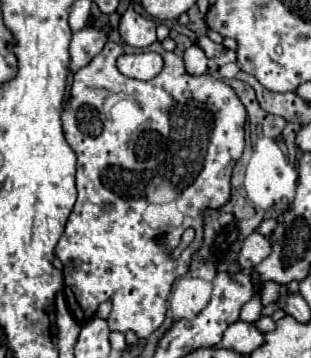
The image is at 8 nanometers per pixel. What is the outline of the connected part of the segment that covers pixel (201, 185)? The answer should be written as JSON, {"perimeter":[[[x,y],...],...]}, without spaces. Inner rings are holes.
{"perimeter":[[[106,42],[102,52],[74,74],[70,100],[62,110],[62,128],[66,142],[78,158],[78,198],[54,254],[64,264],[64,296],[68,310],[80,324],[94,316],[100,302],[110,300],[110,328],[120,332],[132,330],[138,338],[148,338],[164,322],[166,300],[174,280],[188,272],[192,256],[202,246],[204,210],[220,210],[230,202],[232,170],[244,150],[246,108],[236,92],[222,80],[210,74],[188,74],[182,58],[174,52],[166,52],[160,42],[150,44],[144,52],[158,52],[162,56],[162,72],[146,82],[126,78],[118,72],[116,58],[128,52],[140,50]],[[116,92],[124,92],[136,100],[136,104],[130,102],[126,114],[116,116],[104,110],[106,96]],[[188,102],[200,106],[190,108],[186,106]],[[176,104],[186,106],[186,120],[182,120],[184,128],[178,128],[180,132],[172,132],[170,126],[170,112]],[[140,178],[154,178],[152,188],[142,192],[138,184]],[[154,186],[174,186],[178,192],[176,206],[184,212],[182,226],[164,236],[152,230],[142,218],[148,206],[148,198],[142,194],[154,192]],[[106,200],[114,204],[108,212],[102,210]],[[186,228],[196,230],[196,240],[180,258],[172,260],[170,250],[178,246],[180,234]]]}

